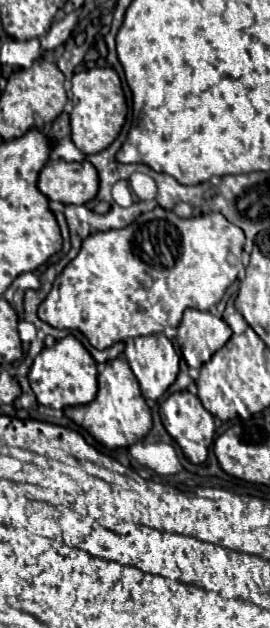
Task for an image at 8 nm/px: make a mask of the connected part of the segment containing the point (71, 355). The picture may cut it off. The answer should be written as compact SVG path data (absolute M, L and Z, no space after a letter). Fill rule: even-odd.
M68 335L60 341L56 341L54 347L42 349L42 353L34 359L28 381L30 387L38 399L40 405L52 407L52 409L66 409L74 405L88 405L96 397L96 361L90 357L90 353L84 349L84 345Z

